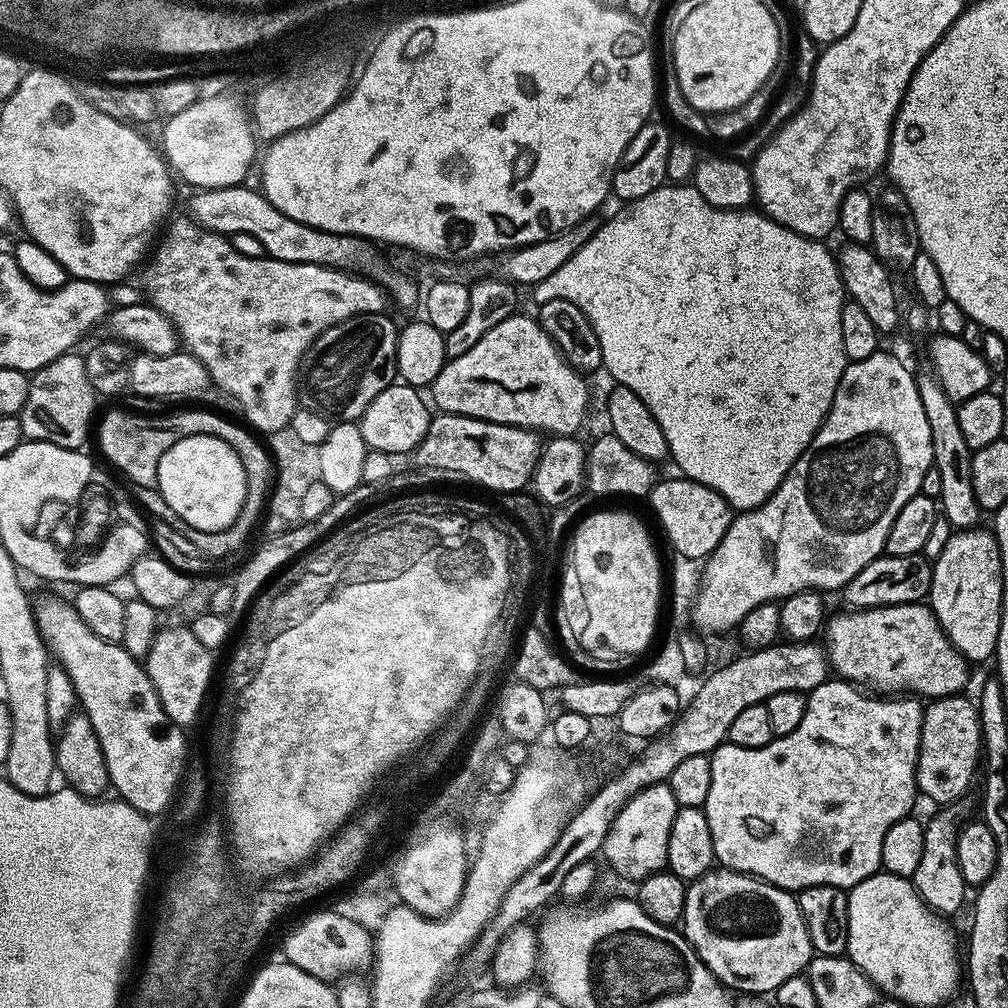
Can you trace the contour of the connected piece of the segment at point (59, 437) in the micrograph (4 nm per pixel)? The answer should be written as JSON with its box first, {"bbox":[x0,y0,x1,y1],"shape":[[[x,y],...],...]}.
{"bbox":[22,352,98,451],"shape":[[[67,352],[62,358],[56,359],[50,366],[33,375],[22,418],[32,431],[40,432],[41,441],[72,451],[83,451],[88,446],[86,444],[90,428],[92,426],[93,429],[94,426],[98,397],[90,386],[87,361],[76,354],[78,353]]]}

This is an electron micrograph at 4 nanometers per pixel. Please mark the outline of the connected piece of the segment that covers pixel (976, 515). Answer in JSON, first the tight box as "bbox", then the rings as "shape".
{"bbox":[917,372,982,531],"shape":[[[926,372],[917,377],[919,386],[919,396],[922,398],[922,406],[925,407],[926,418],[929,419],[931,437],[934,441],[935,467],[937,473],[940,472],[940,486],[942,488],[942,498],[940,504],[943,515],[949,520],[953,529],[959,531],[969,531],[975,529],[979,524],[982,509],[976,501],[973,492],[971,473],[971,448],[966,446],[966,440],[962,435],[961,426],[958,425],[957,405],[945,393],[940,385],[940,381],[935,375]]]}

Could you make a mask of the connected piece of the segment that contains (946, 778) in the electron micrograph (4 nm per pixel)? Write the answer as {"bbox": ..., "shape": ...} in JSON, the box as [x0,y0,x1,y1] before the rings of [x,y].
{"bbox":[914,695,983,806],"shape":[[[967,695],[947,696],[931,701],[924,710],[924,725],[920,735],[920,751],[924,754],[924,764],[916,762],[914,784],[918,788],[924,784],[932,792],[931,803],[936,806],[952,806],[968,792],[976,771],[982,768],[983,730],[980,710],[975,703],[967,700]]]}

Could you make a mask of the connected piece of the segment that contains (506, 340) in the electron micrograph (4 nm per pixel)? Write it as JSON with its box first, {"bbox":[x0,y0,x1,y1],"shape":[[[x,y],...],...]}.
{"bbox":[430,315,592,437],"shape":[[[509,315],[498,327],[491,328],[479,337],[480,341],[469,352],[449,359],[442,374],[432,383],[430,395],[440,407],[441,413],[450,416],[465,416],[495,424],[509,424],[515,428],[550,432],[553,437],[575,437],[588,420],[588,403],[592,396],[588,384],[579,376],[581,373],[561,352],[559,345],[541,326],[539,319],[528,316]]]}

